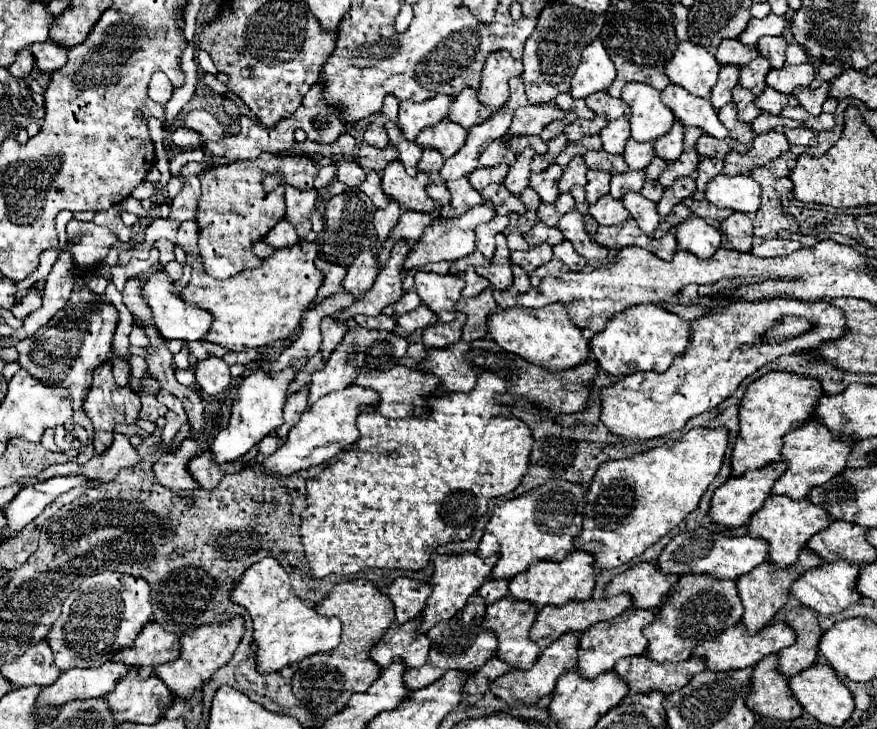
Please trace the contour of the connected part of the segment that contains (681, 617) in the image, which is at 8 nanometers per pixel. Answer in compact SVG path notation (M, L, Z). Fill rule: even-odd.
M680 575L678 583L668 591L664 605L656 611L656 619L644 629L644 637L648 639L644 655L656 661L686 661L694 647L716 639L724 629L736 625L742 613L744 607L734 581L712 579L710 575Z

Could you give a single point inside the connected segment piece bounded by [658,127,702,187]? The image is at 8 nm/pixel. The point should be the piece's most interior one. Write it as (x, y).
(686, 165)

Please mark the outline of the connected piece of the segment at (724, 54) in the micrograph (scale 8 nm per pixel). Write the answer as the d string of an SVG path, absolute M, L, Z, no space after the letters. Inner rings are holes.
M724 39L716 51L716 61L720 65L748 65L748 61L756 59L756 47L744 47L738 39Z

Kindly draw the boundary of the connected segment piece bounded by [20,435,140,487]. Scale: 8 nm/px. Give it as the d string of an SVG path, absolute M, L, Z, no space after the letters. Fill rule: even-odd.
M114 435L114 441L108 447L108 451L104 455L96 455L86 465L78 465L74 461L64 463L64 465L52 465L48 469L44 469L38 477L20 481L20 485L36 485L40 481L46 481L46 479L58 477L58 475L84 475L88 479L88 487L92 487L94 483L104 483L104 481L114 479L120 469L134 467L138 461L140 461L140 457L138 457L136 449L130 445L128 437Z

